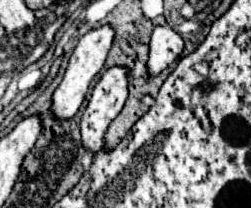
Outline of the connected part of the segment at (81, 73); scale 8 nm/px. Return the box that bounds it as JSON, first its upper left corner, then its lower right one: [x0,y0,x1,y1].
[52,25,114,119]

